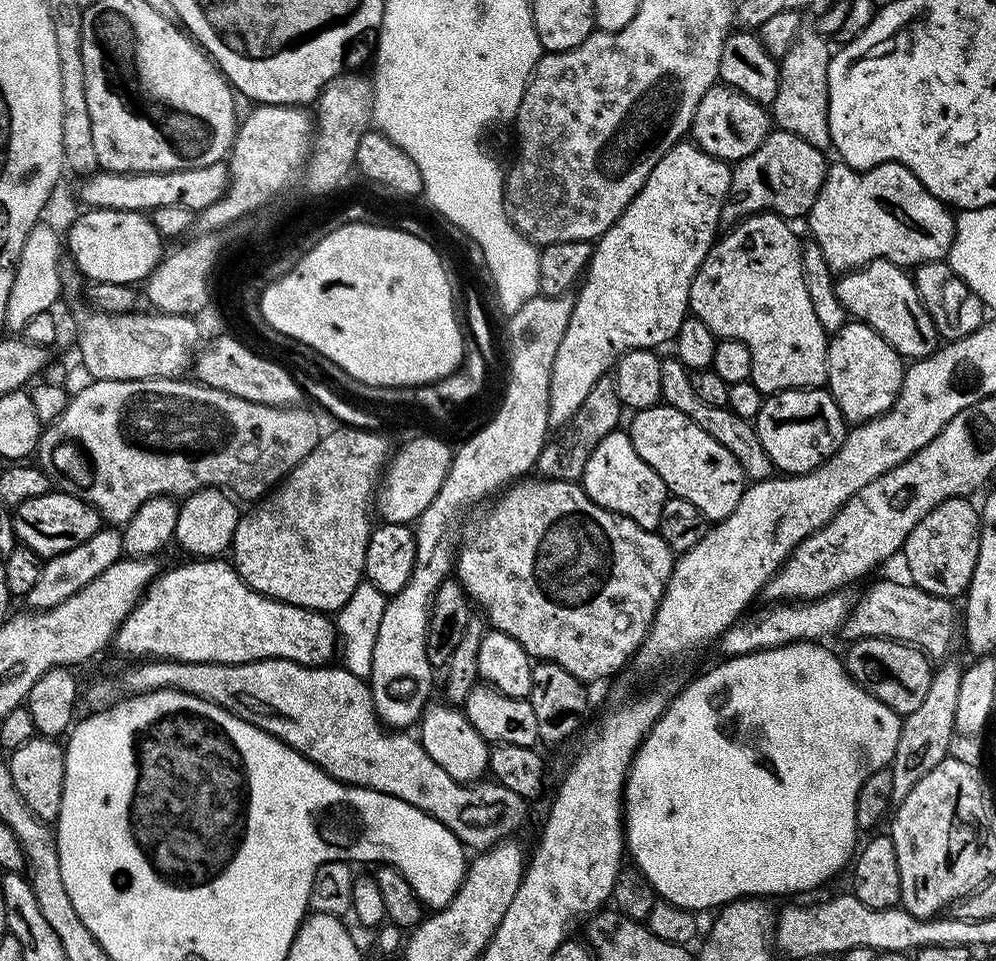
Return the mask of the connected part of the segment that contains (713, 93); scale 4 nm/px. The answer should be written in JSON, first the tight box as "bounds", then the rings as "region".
{"bounds":[690,86,770,162],"region":[[[717,86],[706,90],[706,94],[702,94],[702,102],[698,102],[698,106],[694,110],[690,136],[696,147],[701,148],[706,154],[716,156],[725,162],[735,162],[754,154],[754,150],[760,148],[764,137],[768,135],[769,131],[770,116],[765,105],[756,104],[753,100],[743,96],[742,93],[727,86]]]}

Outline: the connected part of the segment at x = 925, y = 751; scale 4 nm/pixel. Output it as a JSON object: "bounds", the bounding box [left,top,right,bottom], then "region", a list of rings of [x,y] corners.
{"bounds":[890,656,964,806],"region":[[[954,656],[945,659],[939,666],[932,675],[930,690],[926,692],[922,705],[908,716],[903,717],[901,721],[895,754],[890,757],[891,778],[893,779],[890,801],[896,806],[905,800],[913,786],[934,766],[940,765],[948,758],[952,736],[956,734],[955,714],[964,666]]]}

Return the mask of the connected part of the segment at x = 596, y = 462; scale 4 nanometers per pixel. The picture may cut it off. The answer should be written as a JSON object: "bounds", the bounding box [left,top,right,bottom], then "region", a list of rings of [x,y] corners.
{"bounds":[582,430,670,530],"region":[[[623,430],[606,434],[606,438],[598,442],[594,454],[590,454],[590,462],[586,462],[582,487],[584,493],[607,512],[630,518],[639,528],[649,530],[659,529],[662,506],[670,496],[662,478],[658,478],[656,471],[642,462],[632,445],[632,436]]]}

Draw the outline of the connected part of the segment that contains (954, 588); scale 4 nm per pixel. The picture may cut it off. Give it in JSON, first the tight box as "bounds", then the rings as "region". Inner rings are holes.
{"bounds":[902,499,980,597],"region":[[[971,499],[944,500],[910,530],[902,549],[911,583],[935,596],[963,597],[980,553],[980,512]]]}

